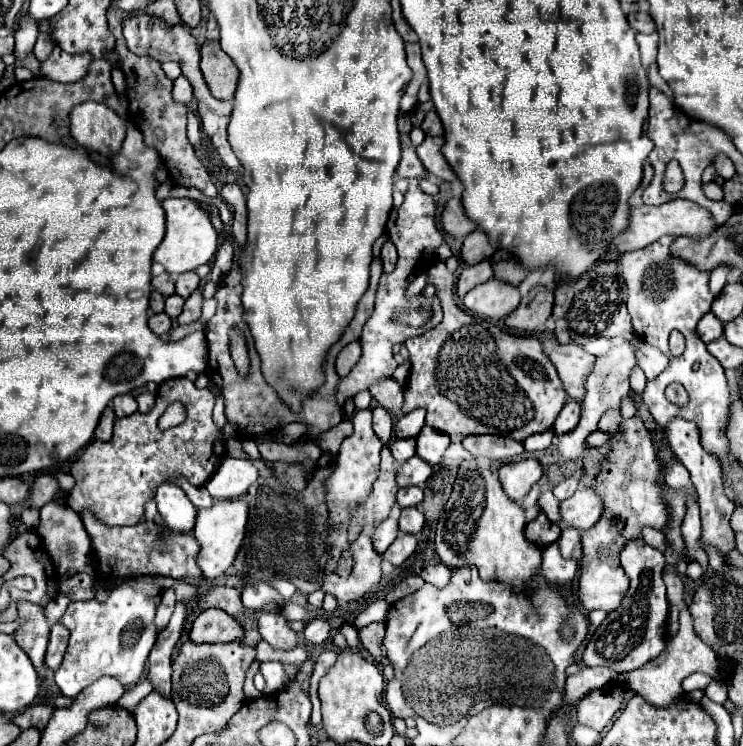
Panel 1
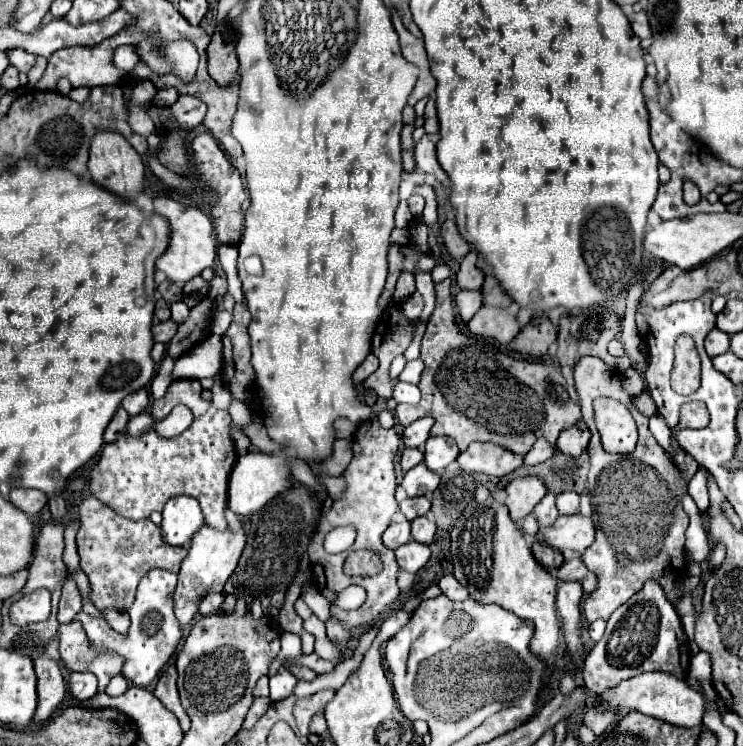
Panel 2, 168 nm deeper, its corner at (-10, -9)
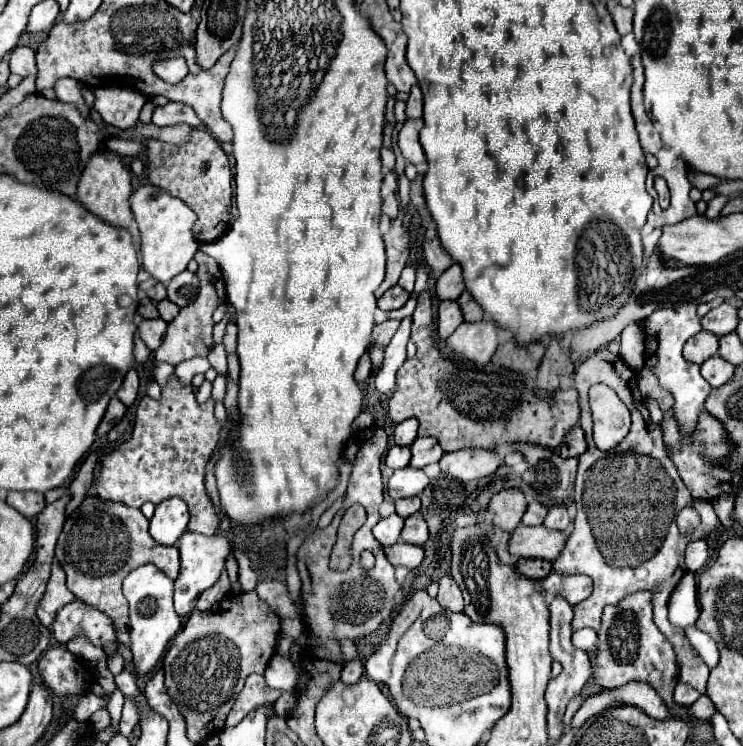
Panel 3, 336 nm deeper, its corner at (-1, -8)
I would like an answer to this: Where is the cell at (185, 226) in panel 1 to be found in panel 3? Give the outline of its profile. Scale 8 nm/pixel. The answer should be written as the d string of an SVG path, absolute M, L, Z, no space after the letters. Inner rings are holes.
M141 184L131 194L129 202L135 214L135 220L139 224L139 230L141 230L143 268L151 274L151 278L167 284L171 278L175 278L179 272L187 268L189 260L199 248L197 240L191 234L191 226L195 224L197 216L185 206L185 202L181 202L175 196L169 196L169 192L153 184Z

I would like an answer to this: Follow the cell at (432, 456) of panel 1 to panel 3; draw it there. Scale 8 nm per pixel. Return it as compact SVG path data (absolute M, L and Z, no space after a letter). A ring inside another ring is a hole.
M417 438L409 448L413 454L409 466L413 468L423 468L431 462L439 462L443 456L443 450L435 438Z

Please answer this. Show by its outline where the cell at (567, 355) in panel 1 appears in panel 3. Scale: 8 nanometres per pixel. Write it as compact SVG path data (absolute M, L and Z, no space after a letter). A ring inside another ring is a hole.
M601 348L597 354L593 354L591 358L587 358L579 368L577 368L577 372L575 372L575 388L577 388L577 392L579 392L579 406L581 406L581 428L585 430L585 440L587 440L587 452L585 454L581 454L579 456L579 470L577 470L577 482L575 482L575 504L577 504L577 518L575 518L575 522L573 522L573 532L571 532L571 536L567 538L567 542L565 542L565 548L563 548L563 552L561 552L561 556L553 562L553 570L557 572L557 574L585 574L585 576L589 576L589 578L593 578L593 594L589 596L589 598L585 598L581 604L577 604L577 606L573 606L573 630L581 630L581 628L593 628L595 632L601 628L601 614L603 614L603 608L605 606L609 606L609 604L619 604L621 602L621 598L625 598L625 596L629 596L629 594L635 594L635 592L641 592L641 590L653 590L655 588L655 594L653 594L653 600L651 600L651 604L653 604L653 622L657 624L657 628L665 634L665 638L673 644L673 648L675 648L675 656L677 656L677 680L679 682L685 682L685 684L689 684L689 686L693 686L695 690L699 690L701 694L705 694L705 682L707 682L707 676L709 676L709 668L707 668L707 664L699 658L699 654L691 648L691 644L689 644L689 640L687 640L687 636L685 636L685 632L681 630L681 628L677 628L677 626L673 626L669 620L667 620L667 602L669 602L669 596L671 596L671 592L673 592L673 588L677 586L677 582L681 580L681 576L685 574L685 548L687 548L687 544L693 540L699 540L699 538L705 538L705 536L709 536L715 528L719 528L721 526L721 522L719 522L719 518L717 518L717 514L715 514L715 510L713 510L713 506L709 504L709 502L697 502L697 500L693 500L691 498L691 492L687 490L687 486L683 484L683 480L681 480L681 476L679 476L679 472L677 472L677 466L673 464L673 460L671 460L671 456L669 456L669 450L667 450L667 444L663 442L663 432L661 432L661 426L659 424L655 424L651 418L649 418L649 410L647 410L647 406L645 406L645 400L643 400L643 396L641 396L641 392L639 392L639 386L637 386L637 374L621 360L621 356L619 354L613 354L613 352L609 352L609 350L605 350L605 348ZM597 382L603 382L603 384L607 384L607 386L611 386L617 394L619 394L619 398L627 404L627 408L631 410L631 418L633 418L633 426L631 426L631 432L627 434L627 438L617 446L617 448L611 448L609 452L601 452L601 450L597 450L597 446L593 444L593 438L591 438L591 428L593 428L593 422L591 422L591 410L589 410L589 402L587 402L587 392L589 392L589 388L593 386L593 384L597 384ZM695 502L697 502L697 510L699 510L699 514L701 514L701 526L693 532L693 534L687 534L687 536L681 536L679 534L679 530L677 530L677 524L675 524L675 516L677 516L677 512L681 510L681 508L685 508L685 506L695 506Z

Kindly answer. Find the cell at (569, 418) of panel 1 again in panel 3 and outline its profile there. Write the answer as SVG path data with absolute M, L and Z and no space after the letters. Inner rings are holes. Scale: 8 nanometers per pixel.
M575 426L565 438L563 438L563 444L559 448L559 454L563 458L571 458L571 456L581 456L587 448L587 442L585 442L585 436L583 436L583 430L579 426Z

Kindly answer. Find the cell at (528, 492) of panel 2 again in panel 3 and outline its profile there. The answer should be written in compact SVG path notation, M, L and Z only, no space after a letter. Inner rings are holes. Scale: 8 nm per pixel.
M517 488L501 490L489 502L489 510L495 512L491 526L499 528L503 532L513 532L517 528L517 524L521 522L525 508L527 508L527 500L521 490L517 490Z

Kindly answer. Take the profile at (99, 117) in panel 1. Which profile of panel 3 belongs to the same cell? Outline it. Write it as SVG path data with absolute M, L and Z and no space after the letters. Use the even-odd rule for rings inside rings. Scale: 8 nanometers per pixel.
M95 152L81 174L77 188L77 202L103 222L129 230L133 228L133 212L129 206L131 192L133 192L131 176L129 170L123 166L121 158L115 152Z

